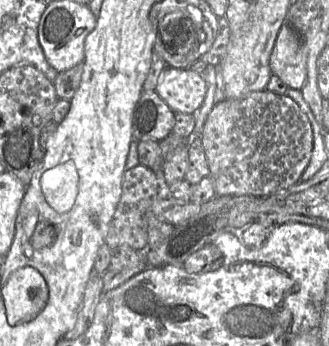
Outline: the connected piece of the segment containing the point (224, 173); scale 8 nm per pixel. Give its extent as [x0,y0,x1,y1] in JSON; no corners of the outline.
[201,90,313,197]

